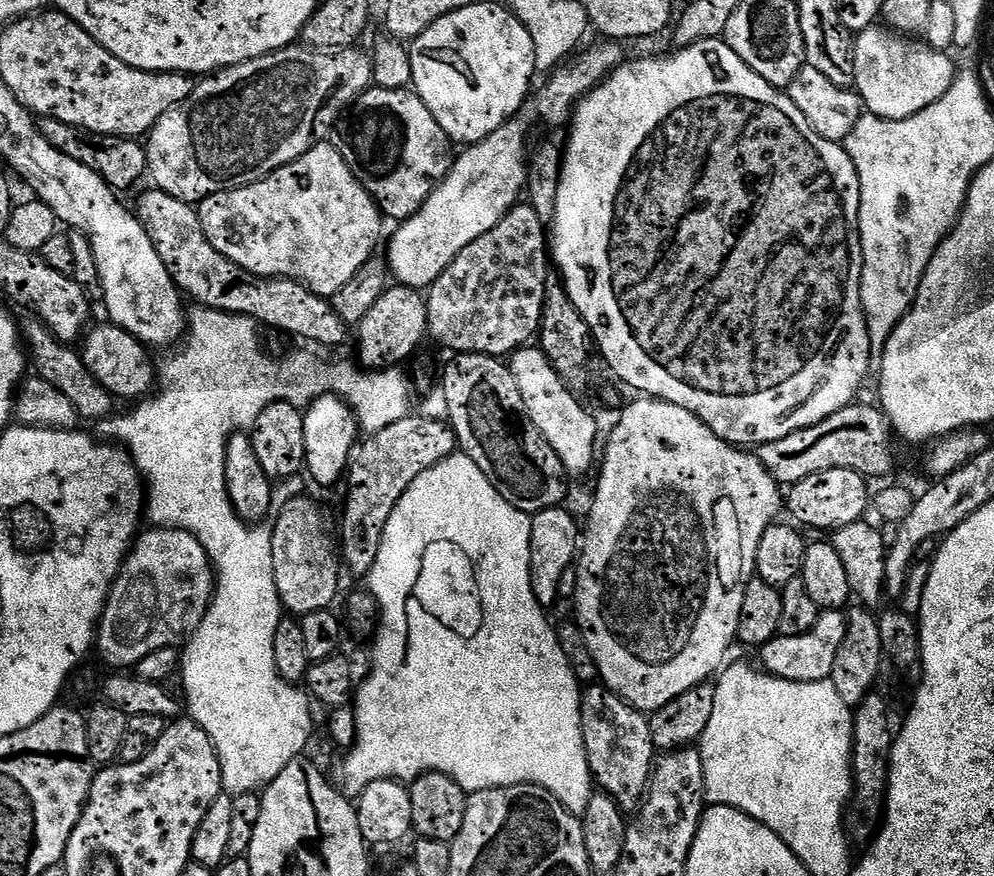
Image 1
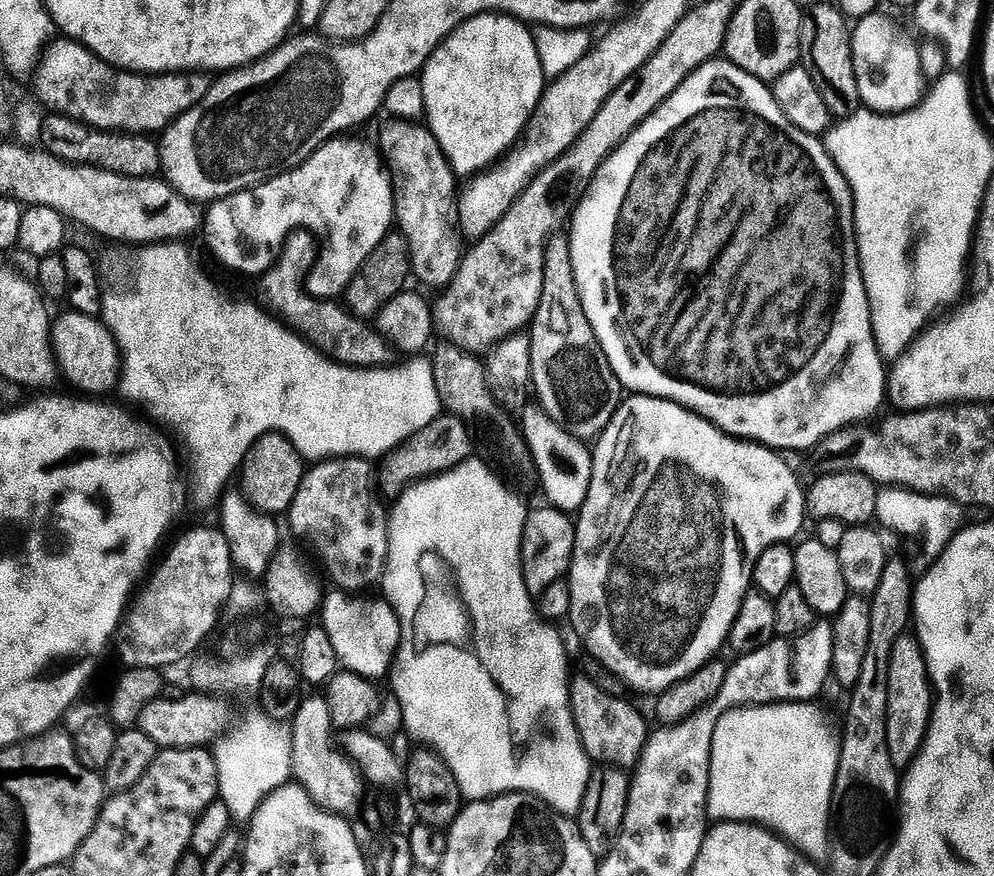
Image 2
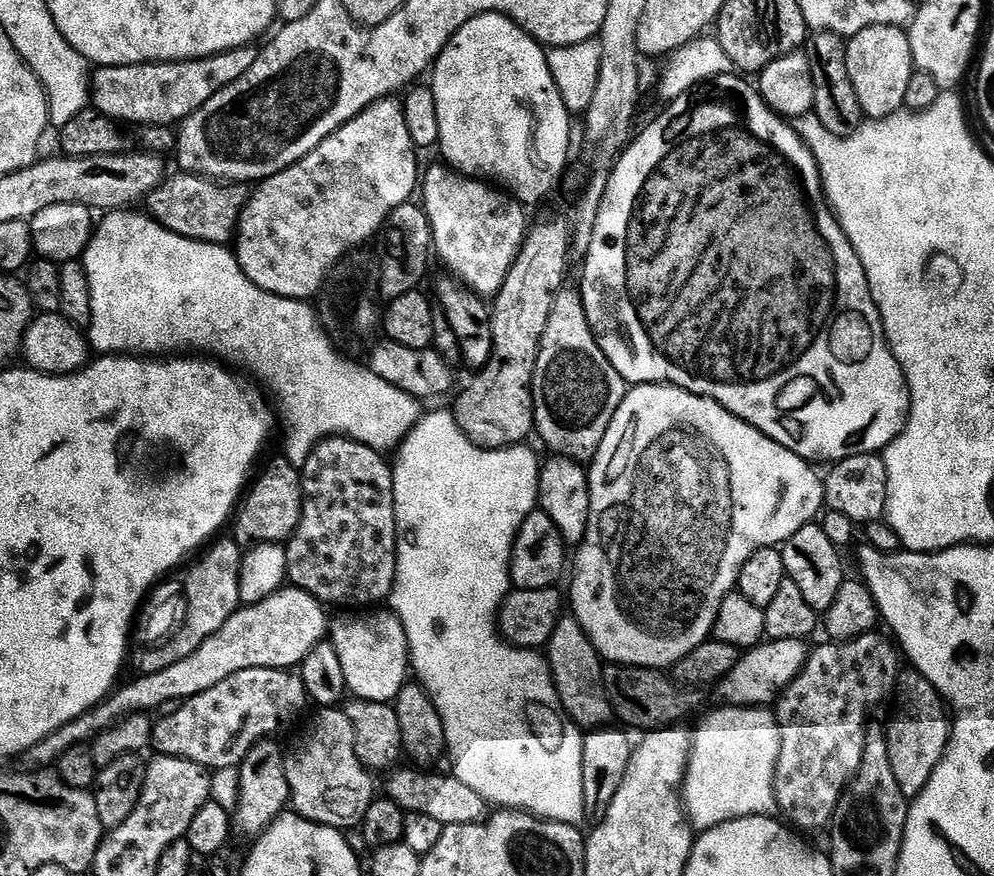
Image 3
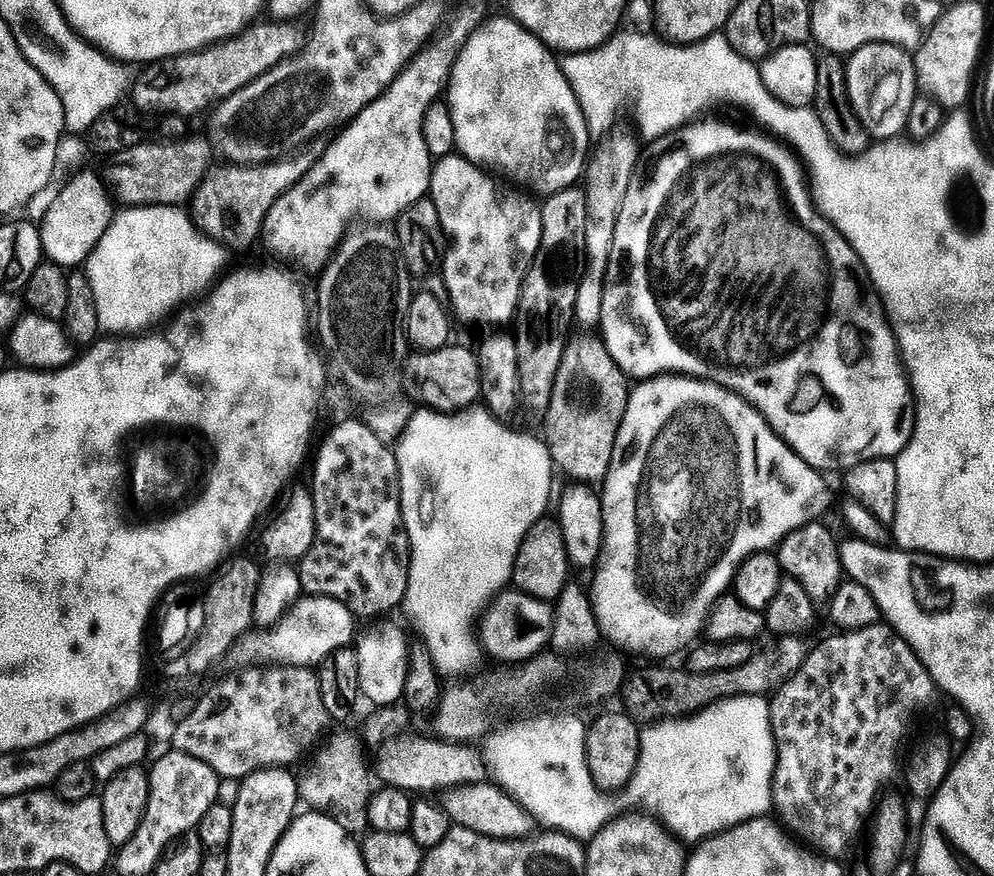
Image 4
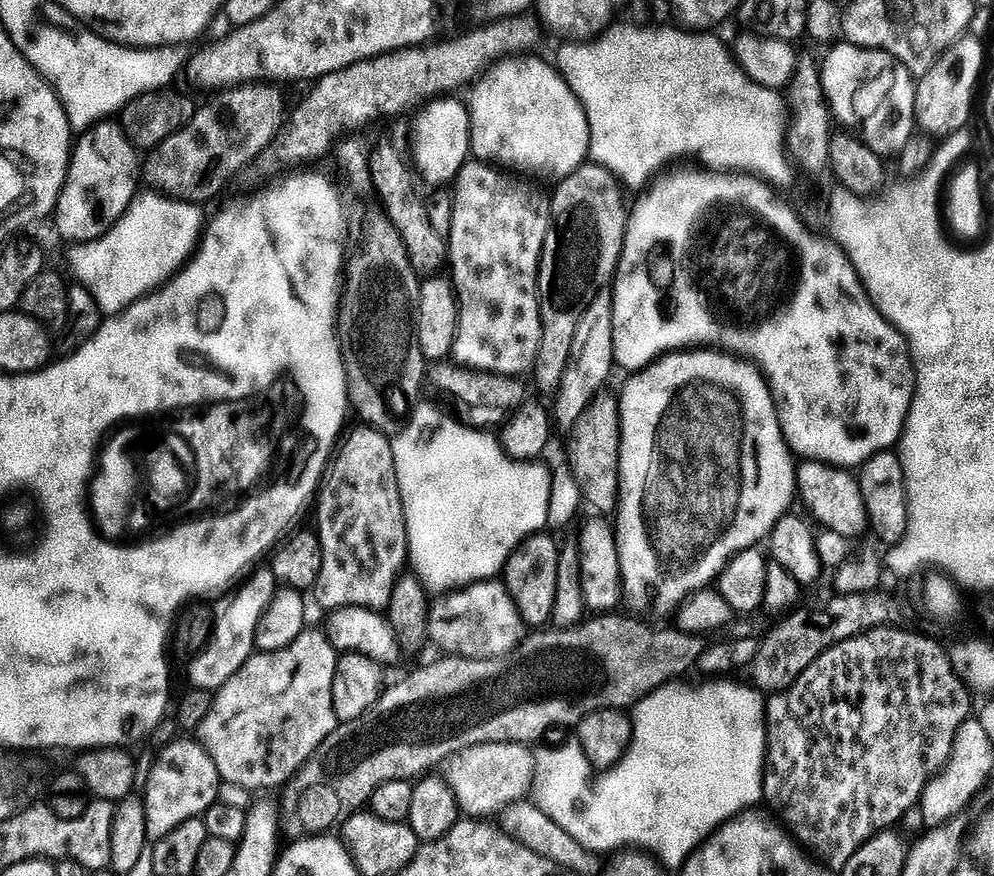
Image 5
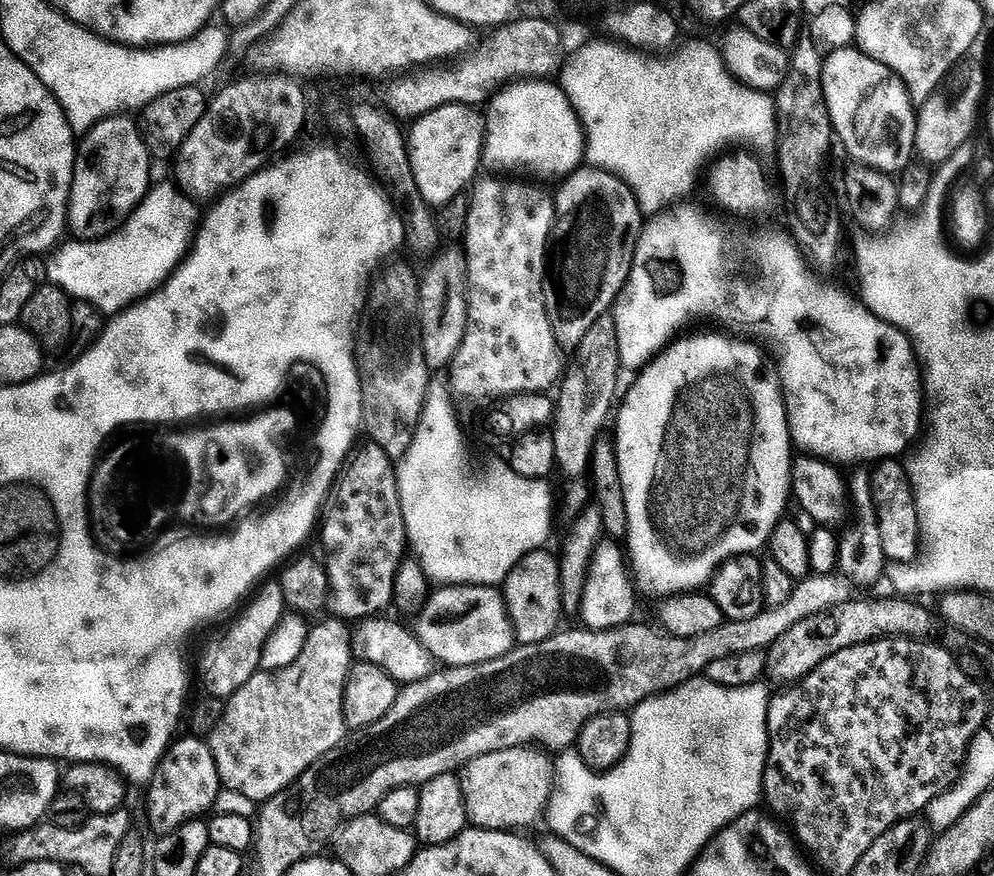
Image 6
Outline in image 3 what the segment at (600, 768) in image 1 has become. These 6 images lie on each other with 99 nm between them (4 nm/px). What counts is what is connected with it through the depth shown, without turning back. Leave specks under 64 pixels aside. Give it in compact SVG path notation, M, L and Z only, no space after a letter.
M565 614L560 619L554 634L548 639L546 657L564 712L570 714L572 720L584 730L611 725L614 720L612 701L599 683L592 684L592 680L601 679L602 657L575 615Z

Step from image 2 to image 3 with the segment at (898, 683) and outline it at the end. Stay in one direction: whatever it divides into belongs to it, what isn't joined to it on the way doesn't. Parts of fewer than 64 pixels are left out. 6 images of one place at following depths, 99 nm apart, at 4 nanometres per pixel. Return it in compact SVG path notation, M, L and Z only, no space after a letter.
M912 670L903 677L902 683L898 688L898 700L900 705L896 708L896 717L892 720L892 725L886 728L888 738L888 749L890 750L890 766L894 769L894 778L898 781L898 786L902 786L902 794L908 801L916 799L922 790L926 790L926 784L938 770L938 764L942 762L944 751L952 739L952 720L950 719L950 708L940 691L933 686L928 679L920 675L919 672Z

